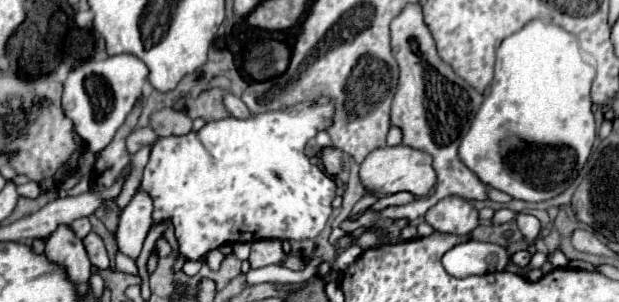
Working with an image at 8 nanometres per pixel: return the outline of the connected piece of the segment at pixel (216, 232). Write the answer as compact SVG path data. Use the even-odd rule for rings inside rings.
M322 97L318 101L306 101L288 107L284 111L260 113L250 119L226 117L206 123L200 131L190 131L180 137L160 137L154 141L150 159L144 167L140 191L148 193L154 201L154 223L170 221L178 239L178 255L174 271L182 271L186 261L200 261L208 251L222 247L224 243L252 243L260 239L314 239L326 225L332 213L332 199L336 195L336 183L320 167L310 165L304 155L306 143L332 121L334 105Z

